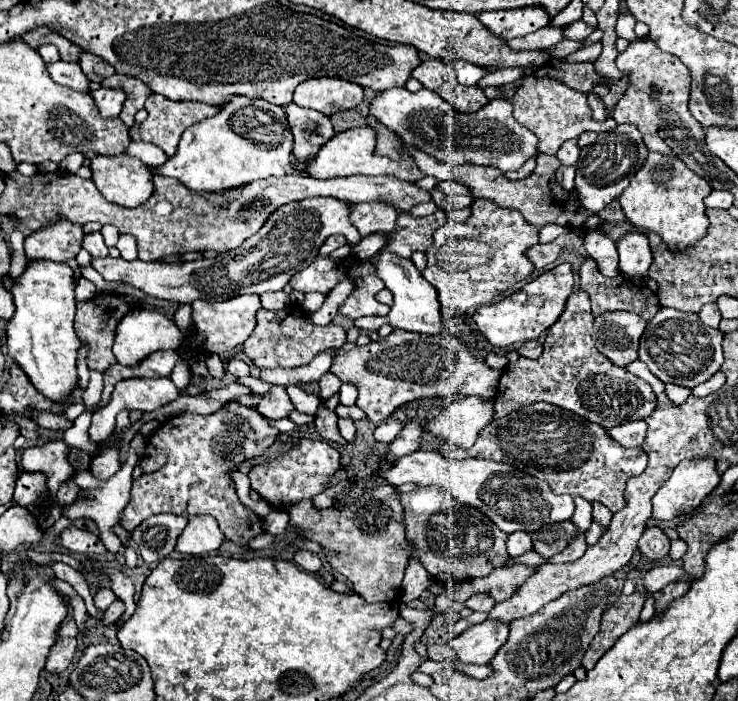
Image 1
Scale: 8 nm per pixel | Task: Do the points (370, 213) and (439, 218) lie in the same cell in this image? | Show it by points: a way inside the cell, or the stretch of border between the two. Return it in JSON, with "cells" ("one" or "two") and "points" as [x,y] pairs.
{"cells":"two","points":[[389,236],[392,235],[393,230],[395,229],[397,218],[399,217],[399,214],[401,212]]}

